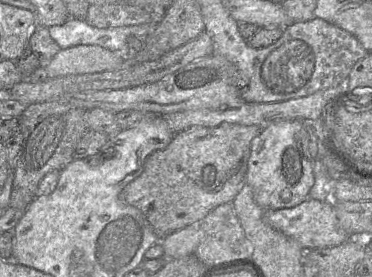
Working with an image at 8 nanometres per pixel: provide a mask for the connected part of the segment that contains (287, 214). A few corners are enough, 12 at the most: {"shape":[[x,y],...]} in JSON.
{"shape":[[307,198],[265,211],[265,222],[304,251],[351,237],[334,204]]}

